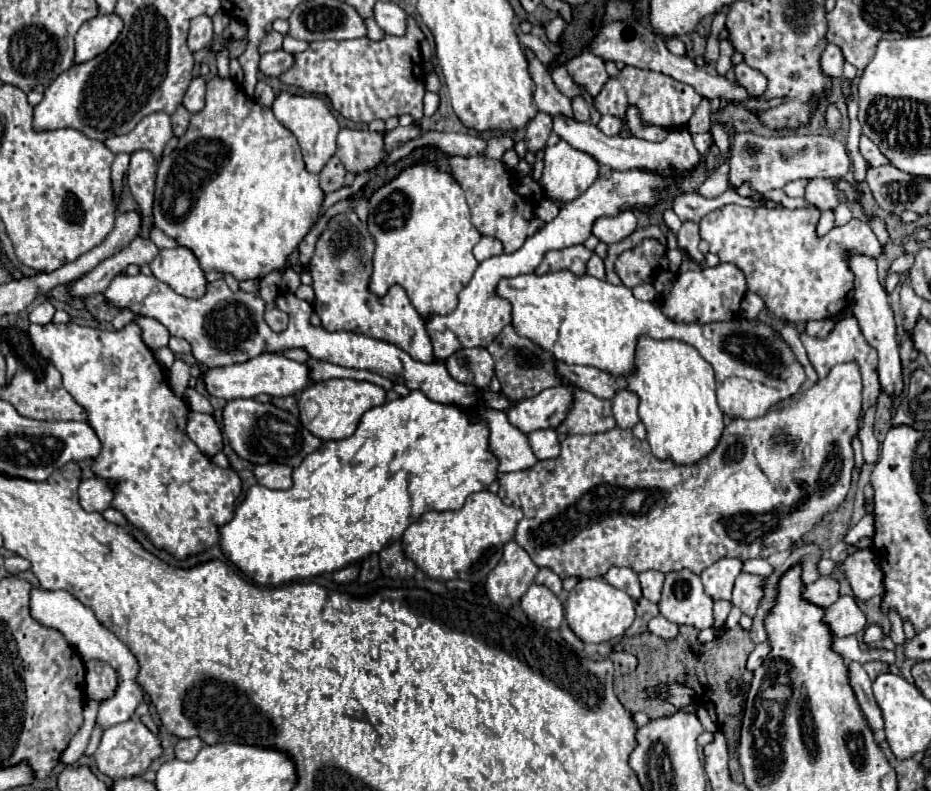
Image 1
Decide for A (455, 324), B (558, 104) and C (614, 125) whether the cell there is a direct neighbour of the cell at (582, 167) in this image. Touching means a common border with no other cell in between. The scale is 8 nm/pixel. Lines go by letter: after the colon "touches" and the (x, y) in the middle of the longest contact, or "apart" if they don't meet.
A: touches (585, 190)
B: apart
C: apart

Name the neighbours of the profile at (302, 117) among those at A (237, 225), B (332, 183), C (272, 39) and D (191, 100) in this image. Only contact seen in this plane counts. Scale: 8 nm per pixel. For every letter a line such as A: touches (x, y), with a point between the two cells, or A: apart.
A: touches (295, 139)
B: touches (325, 164)
C: apart
D: apart

